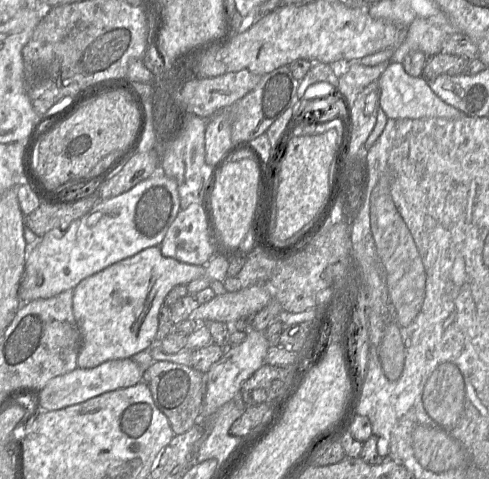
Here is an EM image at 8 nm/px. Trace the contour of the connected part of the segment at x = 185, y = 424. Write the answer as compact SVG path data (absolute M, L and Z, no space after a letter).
M162 360L154 361L144 371L143 381L149 386L156 406L168 418L174 435L182 434L202 421L205 374L192 366Z

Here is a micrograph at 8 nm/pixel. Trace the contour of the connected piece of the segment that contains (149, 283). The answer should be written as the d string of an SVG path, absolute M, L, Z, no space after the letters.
M160 246L148 247L137 254L118 261L86 277L73 289L73 311L81 334L81 348L77 364L80 368L94 368L106 361L131 358L150 349L155 343L158 315L166 295L176 285L187 285L205 274L205 265L194 265L165 257Z

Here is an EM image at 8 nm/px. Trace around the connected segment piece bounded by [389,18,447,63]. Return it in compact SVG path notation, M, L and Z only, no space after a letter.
M416 18L406 29L404 42L394 50L389 62L402 63L404 58L414 51L421 51L427 57L441 52L447 34L436 25L423 18Z

